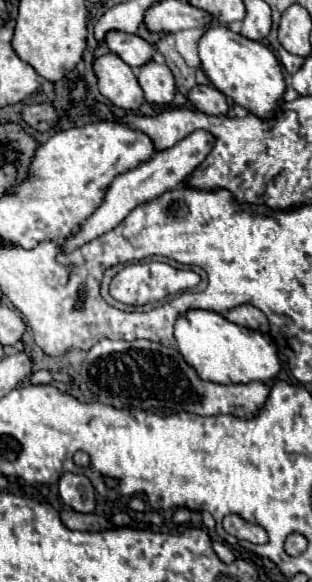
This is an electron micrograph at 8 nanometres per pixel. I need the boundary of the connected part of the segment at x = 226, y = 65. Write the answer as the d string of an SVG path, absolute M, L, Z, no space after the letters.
M215 25L205 29L197 47L203 73L221 93L225 93L225 97L233 99L233 103L245 107L249 113L259 113L259 117L271 117L271 113L275 113L277 101L285 91L285 81L281 65L267 45L251 41L225 25Z

